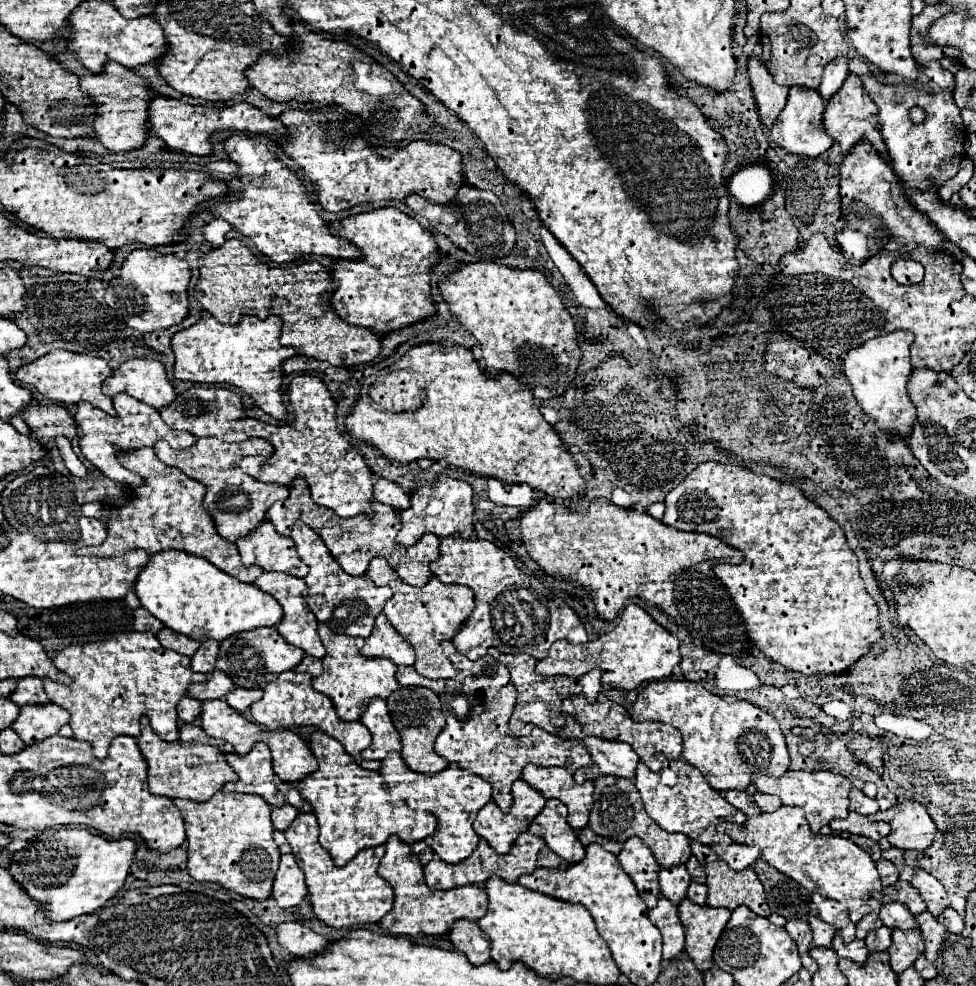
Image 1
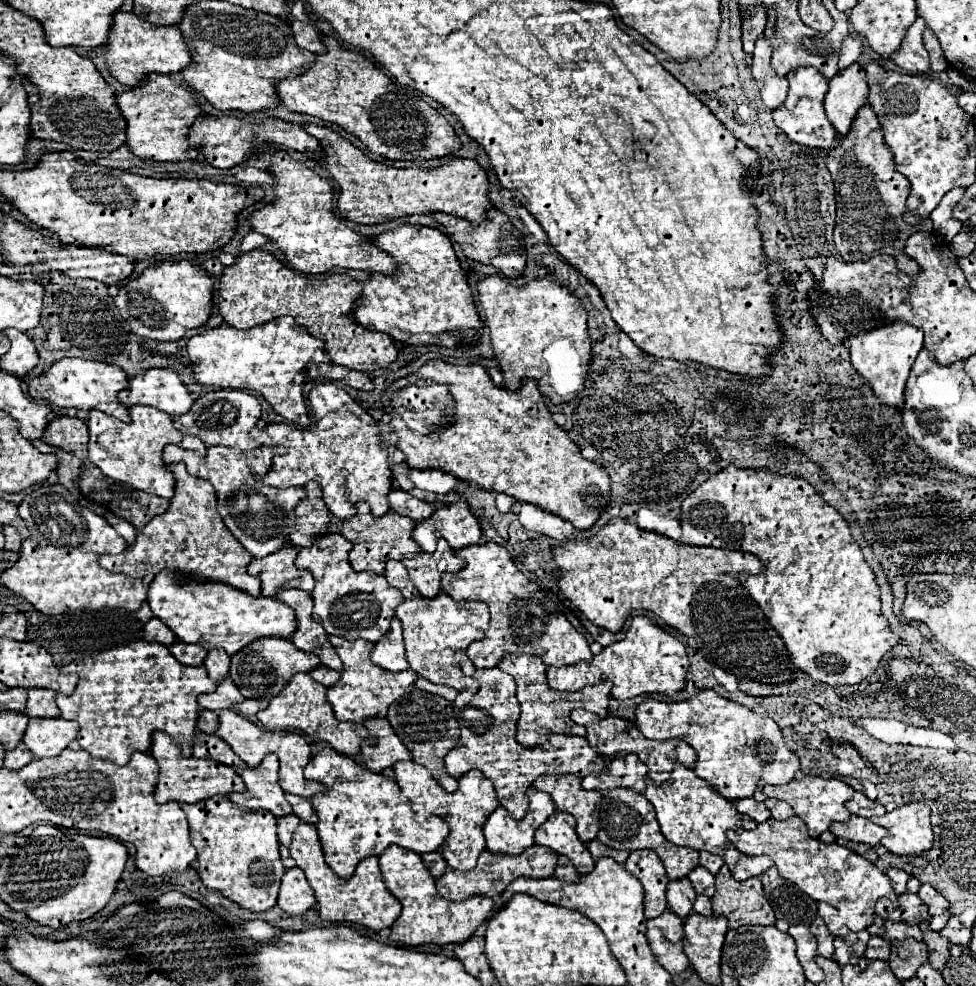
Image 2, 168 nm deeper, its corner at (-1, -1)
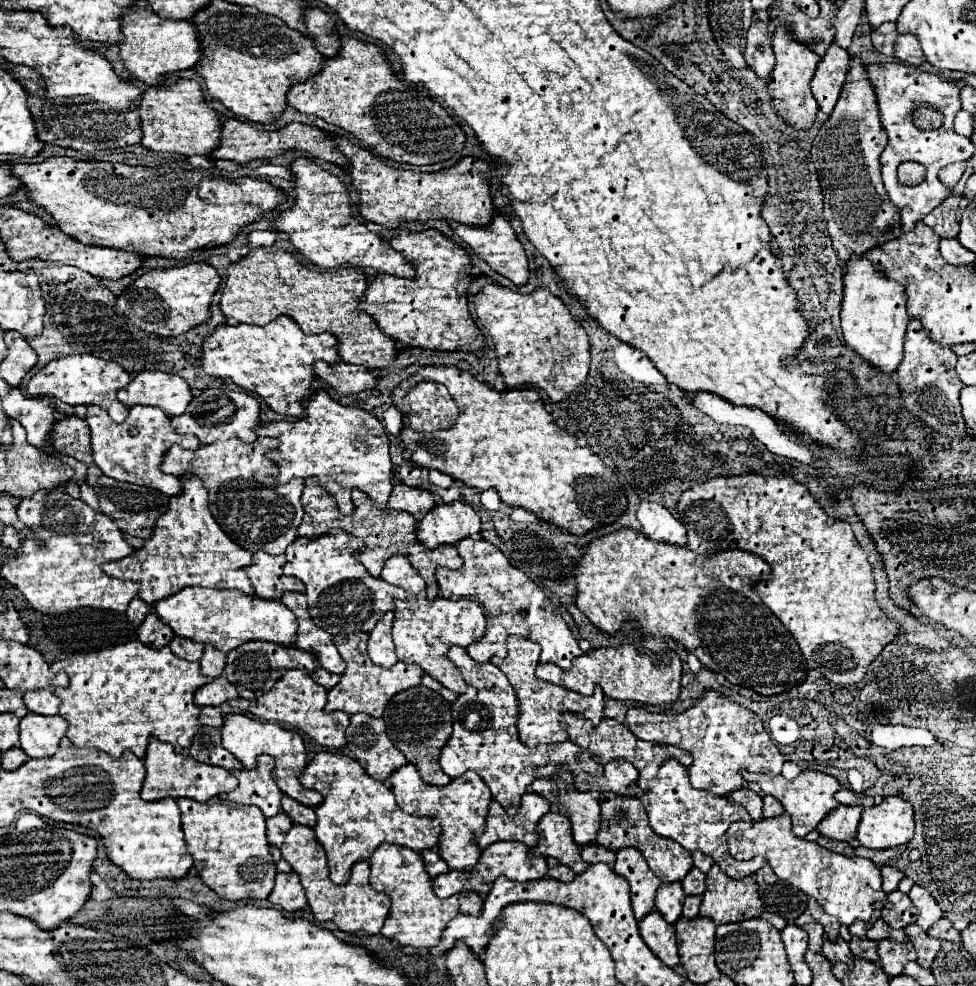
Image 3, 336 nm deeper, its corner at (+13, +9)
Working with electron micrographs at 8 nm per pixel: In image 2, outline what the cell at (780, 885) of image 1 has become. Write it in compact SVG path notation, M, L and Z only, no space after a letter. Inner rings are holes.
M770 867L760 875L768 903L772 905L776 919L784 919L790 925L810 925L816 919L816 901L810 899L796 885L780 877L776 867Z

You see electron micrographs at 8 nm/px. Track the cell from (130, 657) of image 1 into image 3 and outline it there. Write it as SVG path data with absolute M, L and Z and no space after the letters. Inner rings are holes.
M134 639L110 649L92 651L92 653L76 653L66 661L58 663L58 671L66 671L70 677L68 687L56 687L54 693L62 699L60 715L68 721L68 739L76 747L94 747L98 751L108 753L112 759L120 759L126 749L132 749L140 759L146 757L146 747L150 737L156 737L162 743L170 743L178 753L188 756L192 737L200 729L198 711L200 707L194 703L194 693L206 685L210 679L200 673L198 663L190 663L186 659L178 659L170 647L152 649L142 641Z

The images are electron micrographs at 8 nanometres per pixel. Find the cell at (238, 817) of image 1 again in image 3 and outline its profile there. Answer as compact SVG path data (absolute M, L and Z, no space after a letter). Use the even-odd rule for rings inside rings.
M218 797L208 803L176 801L182 811L182 829L198 877L224 899L266 899L274 887L276 863L268 851L266 817L254 805L234 805Z

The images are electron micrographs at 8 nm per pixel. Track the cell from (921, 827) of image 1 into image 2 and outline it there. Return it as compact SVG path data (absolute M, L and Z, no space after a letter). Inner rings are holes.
M924 803L902 805L872 821L888 829L882 845L894 855L918 855L932 847L930 807Z

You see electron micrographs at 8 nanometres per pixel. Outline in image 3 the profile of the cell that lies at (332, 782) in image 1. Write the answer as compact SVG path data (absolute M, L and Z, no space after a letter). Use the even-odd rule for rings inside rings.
M322 751L318 753L300 775L304 787L316 789L322 793L324 803L316 807L318 823L314 827L318 841L326 849L330 879L336 885L350 879L352 865L358 861L370 859L370 855L382 845L400 845L412 851L434 849L438 845L440 823L430 817L406 815L394 799L394 793L380 781L366 775L356 759L350 759L340 753Z

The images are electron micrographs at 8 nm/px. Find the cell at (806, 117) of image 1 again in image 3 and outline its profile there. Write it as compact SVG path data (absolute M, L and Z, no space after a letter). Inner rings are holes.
M786 27L774 31L772 43L774 43L776 65L768 77L768 85L770 85L770 95L774 97L774 107L796 129L810 129L818 113L818 103L810 91L810 81L820 57L814 55L814 51L810 51L806 45L798 43L798 39L794 39L790 31L786 31Z

